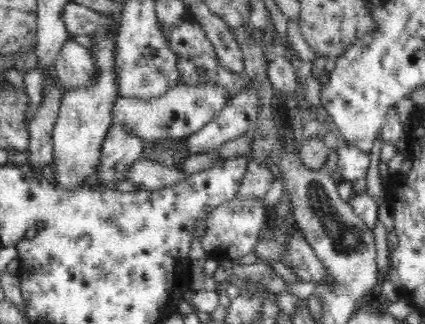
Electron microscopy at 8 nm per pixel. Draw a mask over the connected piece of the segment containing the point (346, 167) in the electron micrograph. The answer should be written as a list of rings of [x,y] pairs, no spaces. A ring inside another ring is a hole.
[[[340,144],[337,148],[339,159],[336,165],[336,179],[354,182],[366,179],[370,169],[370,154],[350,145]]]

